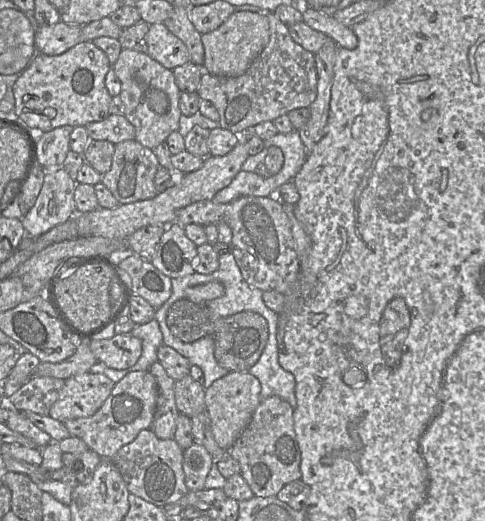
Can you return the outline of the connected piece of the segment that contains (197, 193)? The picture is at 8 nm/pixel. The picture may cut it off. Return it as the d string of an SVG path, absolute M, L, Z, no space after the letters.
M245 133L241 135L240 142L226 155L224 156L208 156L204 158L203 165L196 171L187 174L181 174L175 172L175 184L161 193L158 193L154 198L136 201L133 203L120 204L116 208L106 209L100 208L84 213L77 214L78 221L78 235L81 236L100 236L113 240L127 240L127 238L134 232L142 227L149 225L163 225L164 230L170 229L172 223L178 223L176 221L177 211L183 207L186 207L192 203L202 200L212 200L217 192L228 186L235 176L242 170L242 165L245 160L250 156L248 148L245 143L245 135L253 133Z

